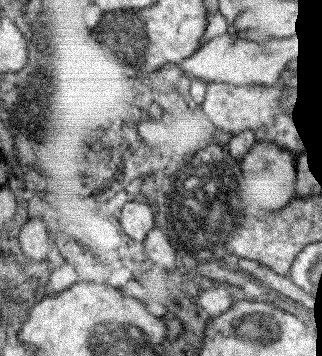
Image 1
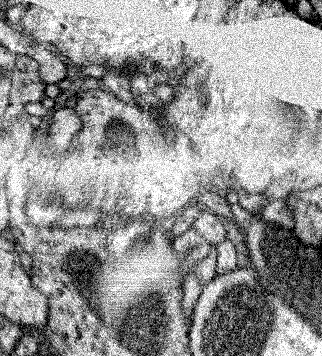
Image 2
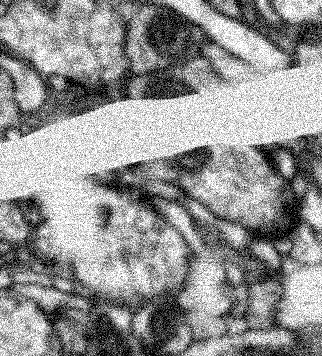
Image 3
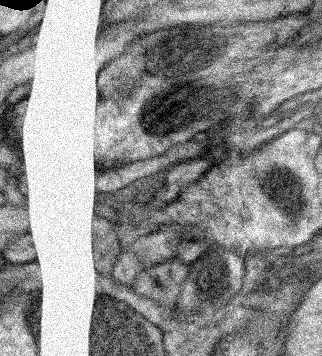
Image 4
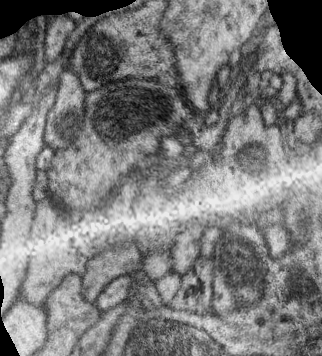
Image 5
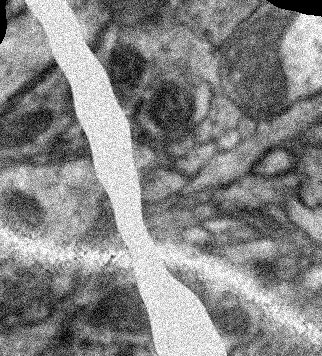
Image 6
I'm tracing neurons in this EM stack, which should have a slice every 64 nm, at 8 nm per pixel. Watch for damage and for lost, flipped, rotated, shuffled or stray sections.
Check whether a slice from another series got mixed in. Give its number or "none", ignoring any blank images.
1

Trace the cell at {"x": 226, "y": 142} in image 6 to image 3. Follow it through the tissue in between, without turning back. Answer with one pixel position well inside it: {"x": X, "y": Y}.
{"x": 235, "y": 325}

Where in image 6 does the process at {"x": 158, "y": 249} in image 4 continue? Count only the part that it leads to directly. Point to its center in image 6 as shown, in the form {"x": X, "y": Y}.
{"x": 196, "y": 157}

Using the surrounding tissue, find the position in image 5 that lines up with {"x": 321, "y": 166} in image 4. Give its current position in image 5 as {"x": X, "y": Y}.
{"x": 266, "y": 124}

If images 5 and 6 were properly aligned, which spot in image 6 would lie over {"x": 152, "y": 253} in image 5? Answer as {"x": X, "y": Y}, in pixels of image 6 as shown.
{"x": 221, "y": 178}

